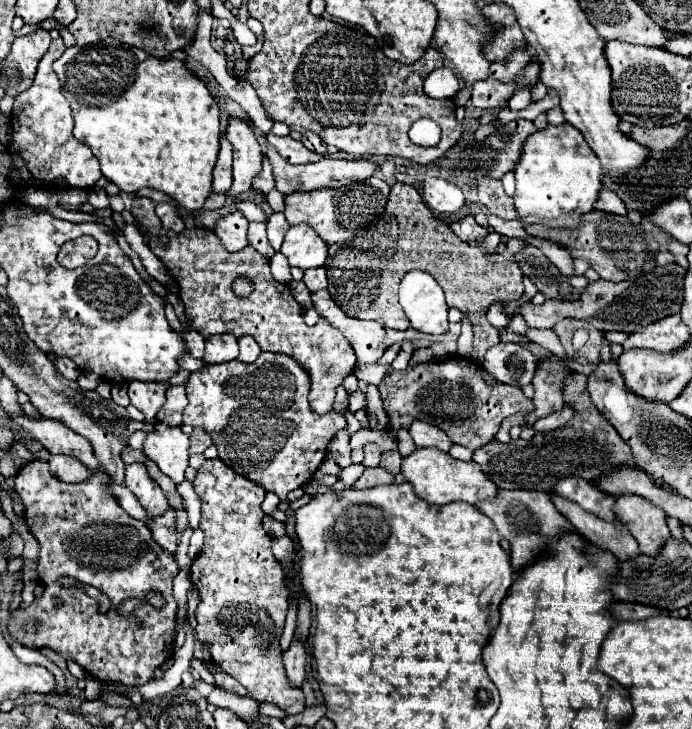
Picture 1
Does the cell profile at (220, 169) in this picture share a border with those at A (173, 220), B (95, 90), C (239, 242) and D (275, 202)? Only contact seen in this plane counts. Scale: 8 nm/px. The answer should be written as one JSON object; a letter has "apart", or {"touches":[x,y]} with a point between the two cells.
{"A":"apart","B":{"touches":[216,159]},"C":"apart","D":"apart"}

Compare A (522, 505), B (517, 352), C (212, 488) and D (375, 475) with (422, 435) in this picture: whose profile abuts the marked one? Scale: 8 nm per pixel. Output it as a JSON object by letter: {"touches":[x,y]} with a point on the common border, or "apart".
{"A":"apart","B":"apart","C":"apart","D":"apart"}

